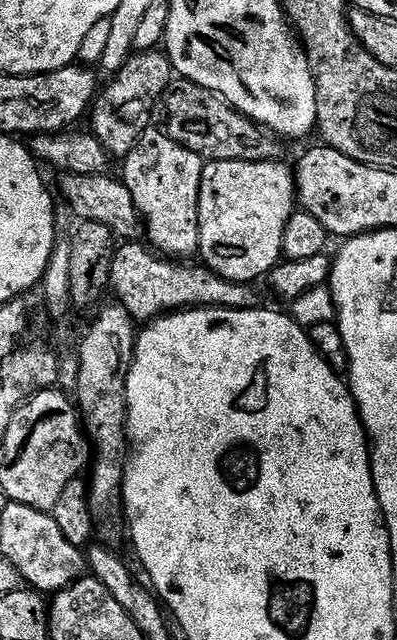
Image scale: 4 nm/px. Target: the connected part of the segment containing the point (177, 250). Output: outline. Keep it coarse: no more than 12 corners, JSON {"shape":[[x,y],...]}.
{"shape":[[155,126],[125,158],[146,243],[199,251],[204,163]]}

